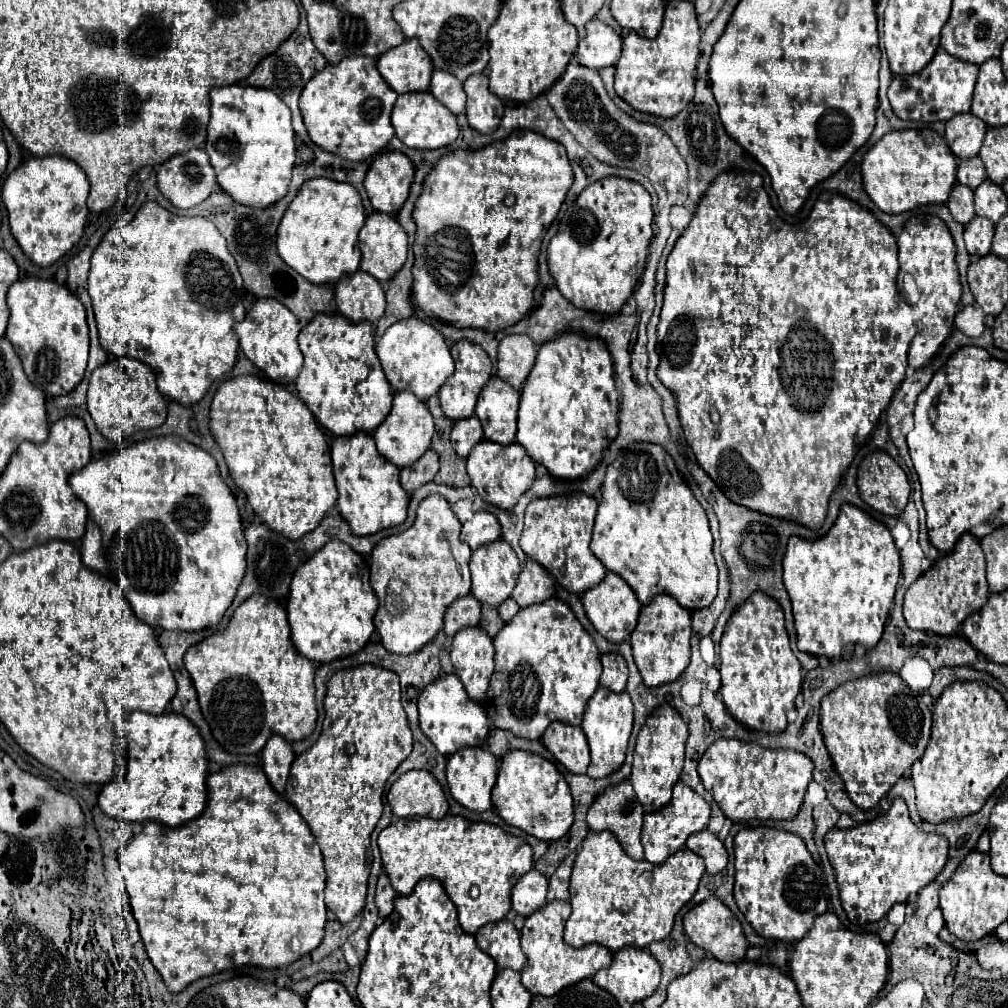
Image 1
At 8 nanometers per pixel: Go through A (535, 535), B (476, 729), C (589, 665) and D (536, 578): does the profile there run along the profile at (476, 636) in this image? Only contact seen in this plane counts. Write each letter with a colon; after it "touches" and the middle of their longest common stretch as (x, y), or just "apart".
A: apart
B: touches (464, 688)
C: touches (493, 669)
D: apart

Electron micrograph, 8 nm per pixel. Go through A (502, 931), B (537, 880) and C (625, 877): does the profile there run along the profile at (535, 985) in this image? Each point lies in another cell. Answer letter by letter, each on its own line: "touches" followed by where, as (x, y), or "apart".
A: touches (522, 951)
B: touches (536, 909)
C: touches (585, 944)

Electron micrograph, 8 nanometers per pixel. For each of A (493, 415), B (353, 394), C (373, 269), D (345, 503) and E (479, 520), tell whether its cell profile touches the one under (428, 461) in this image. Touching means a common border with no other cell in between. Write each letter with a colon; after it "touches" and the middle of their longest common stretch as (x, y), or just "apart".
A: apart
B: apart
C: apart
D: touches (401, 484)
E: apart

